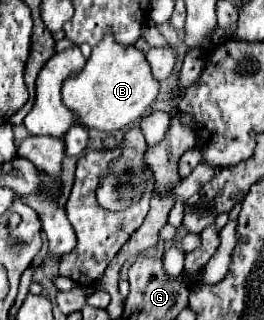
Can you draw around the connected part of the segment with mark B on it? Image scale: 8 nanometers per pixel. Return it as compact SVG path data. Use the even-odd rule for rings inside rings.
M103 39L97 47L93 47L85 67L65 79L61 93L63 105L73 111L79 125L97 131L117 131L143 117L159 93L159 83L153 79L143 51L119 45L115 39Z

